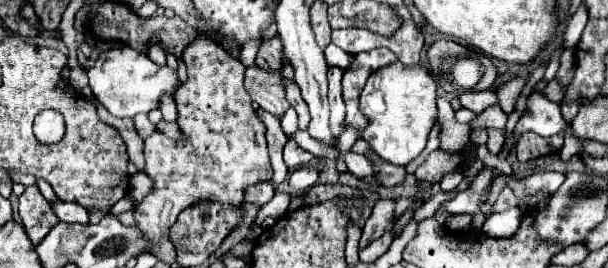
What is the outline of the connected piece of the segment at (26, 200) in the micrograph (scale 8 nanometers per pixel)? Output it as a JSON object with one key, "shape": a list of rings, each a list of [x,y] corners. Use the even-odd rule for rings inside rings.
{"shape":[[[28,186],[26,192],[20,196],[20,216],[24,230],[34,246],[38,246],[44,236],[58,224],[50,202],[40,194],[38,186]]]}

